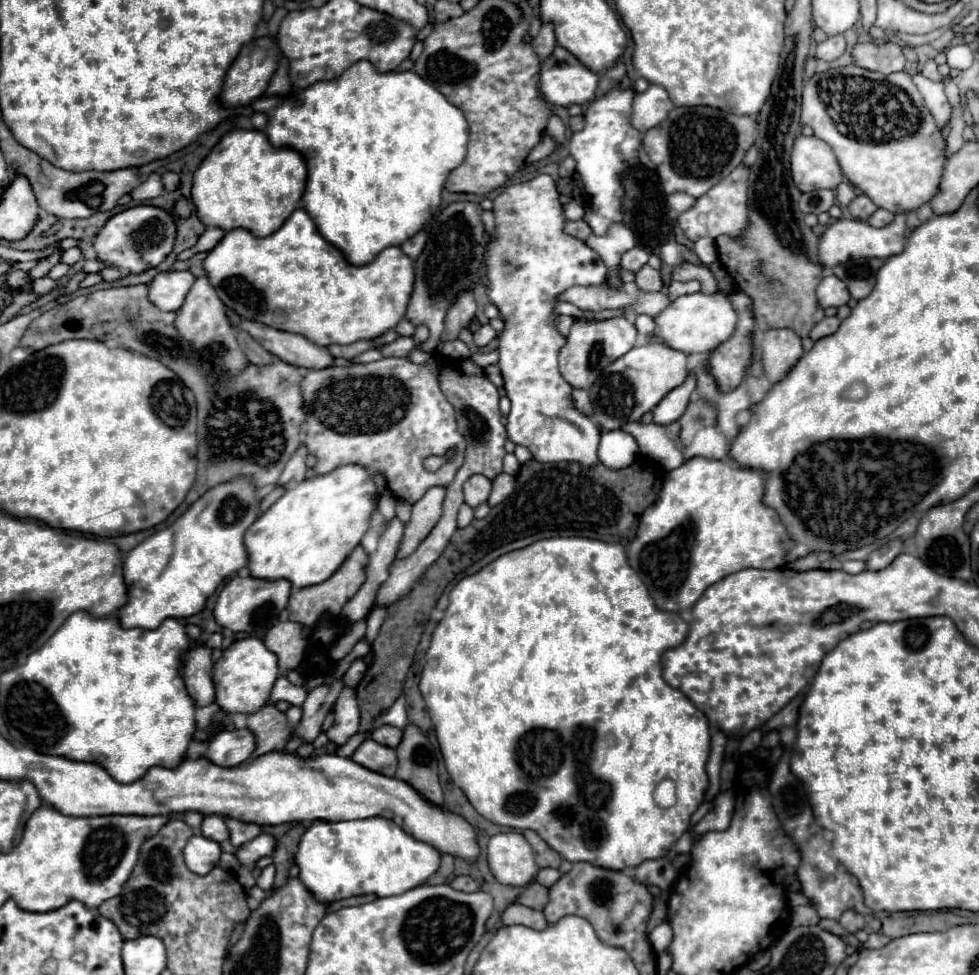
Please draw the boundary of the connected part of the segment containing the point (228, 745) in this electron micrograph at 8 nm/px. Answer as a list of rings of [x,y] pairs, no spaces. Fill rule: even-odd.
[[[249,729],[221,731],[209,741],[205,759],[209,759],[219,767],[235,767],[247,761],[253,749],[255,749],[255,741]]]

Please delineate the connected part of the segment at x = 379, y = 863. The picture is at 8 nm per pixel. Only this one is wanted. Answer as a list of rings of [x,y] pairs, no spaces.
[[[385,817],[359,821],[313,821],[299,841],[295,855],[299,881],[319,903],[333,903],[353,895],[401,895],[413,887],[425,885],[437,873],[441,855],[435,847],[415,841],[399,825]]]

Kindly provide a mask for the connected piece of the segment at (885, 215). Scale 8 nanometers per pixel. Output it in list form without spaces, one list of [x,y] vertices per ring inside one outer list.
[[[877,209],[873,215],[871,215],[871,219],[869,219],[869,225],[873,225],[873,227],[885,227],[885,225],[889,225],[891,221],[893,221],[893,213],[889,213],[887,209]]]

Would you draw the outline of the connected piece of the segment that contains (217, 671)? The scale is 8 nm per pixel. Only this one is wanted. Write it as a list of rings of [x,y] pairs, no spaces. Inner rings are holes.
[[[257,637],[239,639],[229,649],[223,651],[221,659],[213,667],[215,703],[229,715],[257,713],[269,701],[269,693],[277,675],[279,675],[277,657],[263,645],[261,639]]]

